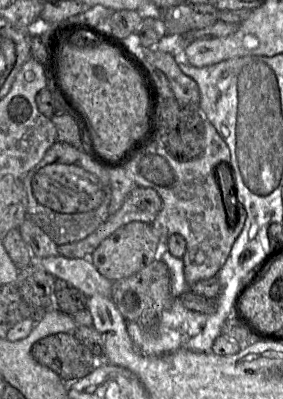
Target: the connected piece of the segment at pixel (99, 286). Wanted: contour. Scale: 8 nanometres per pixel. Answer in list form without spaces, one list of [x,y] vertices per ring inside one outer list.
[[[56,255],[35,261],[39,261],[39,265],[47,272],[71,283],[86,296],[101,294],[111,297],[112,281],[101,275],[89,258]]]

